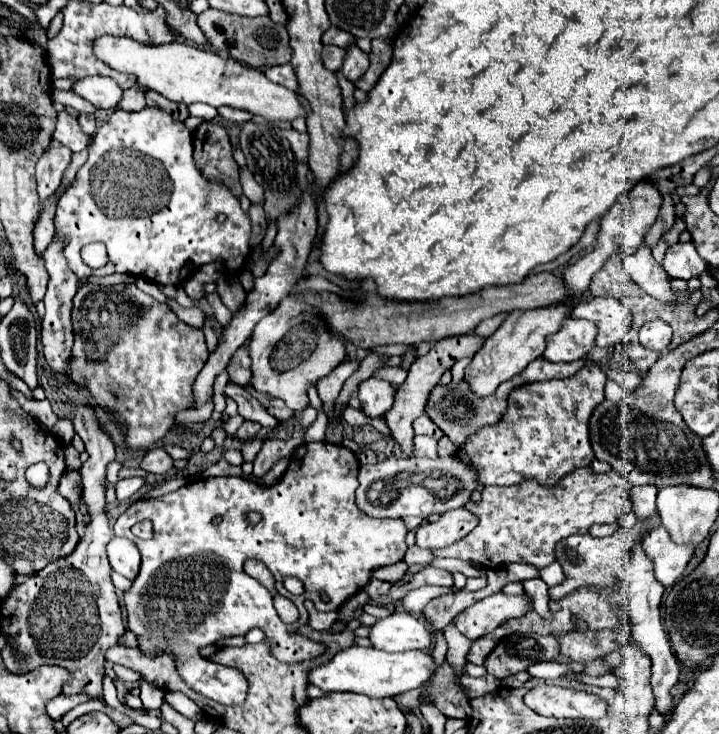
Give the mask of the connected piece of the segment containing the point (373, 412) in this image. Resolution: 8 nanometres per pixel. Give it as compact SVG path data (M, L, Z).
M373 376L359 382L359 388L357 388L361 410L371 418L383 416L387 410L391 410L395 402L395 394L397 394L397 386L393 382L373 378Z

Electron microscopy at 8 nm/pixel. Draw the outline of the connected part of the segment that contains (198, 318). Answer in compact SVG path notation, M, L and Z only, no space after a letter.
M167 298L167 302L181 321L202 330L205 321L205 315L201 309L196 306L189 308L182 307L171 298Z

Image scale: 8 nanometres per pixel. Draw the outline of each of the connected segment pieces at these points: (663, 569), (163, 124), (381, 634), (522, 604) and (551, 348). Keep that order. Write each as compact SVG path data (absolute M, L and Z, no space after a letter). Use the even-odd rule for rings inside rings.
M663 526L647 532L641 540L641 546L643 546L643 552L653 562L655 578L663 586L671 586L683 574L689 558L693 556L691 546L673 544Z
M143 108L139 112L123 112L123 110L113 110L109 120L97 130L97 134L93 136L91 144L89 144L89 158L87 162L79 168L77 172L77 178L75 182L71 184L71 188L59 198L57 202L57 210L55 210L54 218L55 235L61 240L65 240L65 248L63 248L63 254L67 258L67 264L71 266L71 270L79 276L79 278L87 278L87 276L109 276L109 274L115 274L115 272L129 272L133 276L143 276L155 284L181 284L185 282L185 278L197 268L197 266L203 266L203 264L209 264L209 262L221 262L225 266L225 270L229 272L237 272L243 268L245 264L245 258L249 256L249 232L251 232L251 224L249 224L249 216L243 214L241 206L239 206L239 200L221 184L217 182L209 182L197 168L195 168L195 160L193 160L193 142L191 142L191 134L189 130L185 128L183 122L179 120L173 120L171 114L159 110L159 108ZM223 212L227 216L227 220L223 224L217 224L215 222L215 216ZM93 242L103 242L107 246L107 254L109 254L109 262L107 266L99 268L99 270L93 270L89 268L83 258L81 258L81 248L87 246L87 244L93 244Z
M393 612L371 626L371 644L385 652L421 650L431 646L431 632L423 620L407 612Z
M497 592L493 596L487 596L473 606L465 608L451 624L469 640L481 638L495 630L499 624L503 624L509 618L523 616L529 610L527 594L523 596L507 596L503 592Z
M567 318L563 328L547 337L543 358L551 362L575 362L595 346L597 326L587 320Z

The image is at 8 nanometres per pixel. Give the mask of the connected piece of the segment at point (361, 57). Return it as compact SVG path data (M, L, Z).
M353 44L353 46L347 48L347 58L345 58L345 60L347 60L347 62L343 62L341 72L343 72L343 76L345 76L349 82L355 84L355 82L367 72L369 58L367 58L365 52L361 52L361 50L357 48L357 44Z

